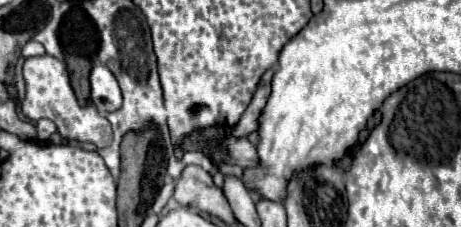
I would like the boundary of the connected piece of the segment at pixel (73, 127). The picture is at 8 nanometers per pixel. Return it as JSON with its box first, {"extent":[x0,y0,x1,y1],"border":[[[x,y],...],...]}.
{"extent":[22,55,112,149],"border":[[[42,55],[42,57],[30,57],[24,63],[24,79],[26,79],[26,97],[22,101],[22,113],[28,119],[50,119],[56,123],[58,133],[66,139],[76,139],[82,143],[94,143],[98,149],[100,147],[108,147],[112,143],[112,127],[108,123],[106,117],[102,117],[98,113],[96,107],[80,107],[74,91],[70,87],[70,79],[68,79],[68,71],[66,65],[50,55]]]}

